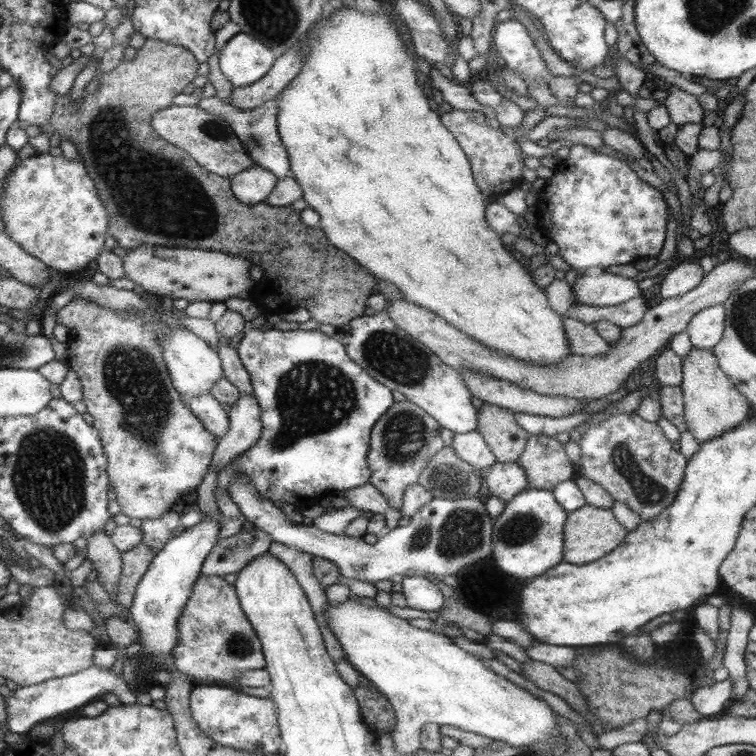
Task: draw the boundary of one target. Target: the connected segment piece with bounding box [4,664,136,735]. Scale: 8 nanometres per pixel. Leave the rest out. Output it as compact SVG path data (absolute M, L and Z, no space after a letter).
M93 664L89 668L83 668L83 670L75 672L75 674L59 678L53 677L39 684L15 688L9 696L4 698L9 732L27 735L28 731L40 721L59 716L59 714L67 712L67 710L79 708L79 706L97 699L99 694L107 692L117 696L123 706L131 706L131 704L136 703L133 691L128 688L122 676L116 676L111 668L103 669Z

